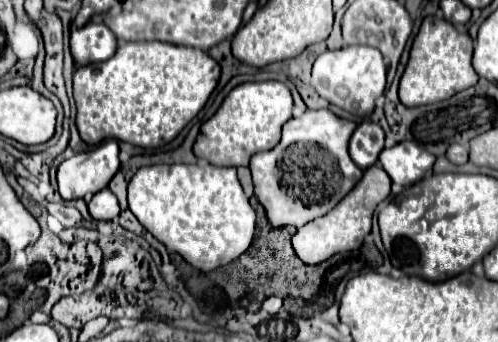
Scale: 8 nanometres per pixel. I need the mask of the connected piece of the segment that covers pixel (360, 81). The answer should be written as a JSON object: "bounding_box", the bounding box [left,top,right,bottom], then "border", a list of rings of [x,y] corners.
{"bounding_box":[311,46,387,118],"border":[[[347,46],[321,54],[313,64],[311,86],[315,92],[325,98],[329,104],[339,106],[341,110],[365,118],[375,110],[375,100],[385,92],[385,74],[387,66],[377,48],[371,46]]]}

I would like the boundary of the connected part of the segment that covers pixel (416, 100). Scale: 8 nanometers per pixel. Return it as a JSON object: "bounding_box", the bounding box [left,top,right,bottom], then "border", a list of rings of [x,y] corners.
{"bounding_box":[399,16,479,106],"border":[[[427,16],[419,28],[419,34],[413,40],[409,62],[401,76],[399,100],[405,106],[433,104],[451,98],[455,92],[461,92],[471,84],[477,84],[479,76],[471,66],[471,56],[473,56],[473,40],[469,34],[457,32],[455,26],[443,18]]]}

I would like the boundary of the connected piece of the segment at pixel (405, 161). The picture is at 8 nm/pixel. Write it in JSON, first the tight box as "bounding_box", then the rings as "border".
{"bounding_box":[379,142,435,186],"border":[[[399,142],[393,148],[385,148],[379,156],[383,170],[399,186],[411,186],[419,182],[435,164],[435,156],[415,142]]]}

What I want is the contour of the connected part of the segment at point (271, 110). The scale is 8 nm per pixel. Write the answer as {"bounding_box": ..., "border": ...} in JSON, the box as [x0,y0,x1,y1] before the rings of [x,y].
{"bounding_box":[193,82,293,166],"border":[[[245,82],[235,86],[219,110],[201,126],[193,152],[215,166],[249,166],[253,154],[271,150],[281,138],[281,126],[291,118],[293,98],[283,82]]]}

